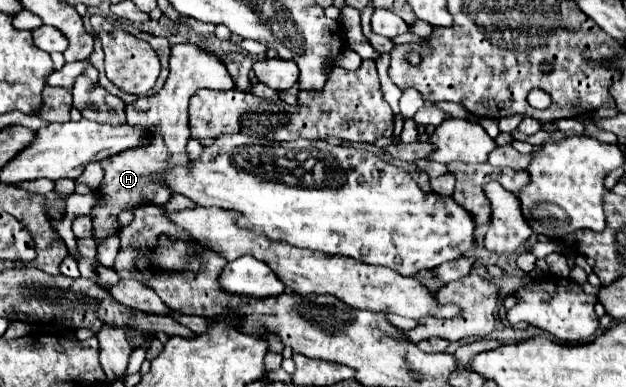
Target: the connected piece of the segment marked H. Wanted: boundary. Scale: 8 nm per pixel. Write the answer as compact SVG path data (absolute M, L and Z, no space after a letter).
M178 44L178 46L172 46L172 52L170 52L170 74L164 88L154 96L138 98L136 102L126 106L128 124L132 128L148 130L150 142L132 150L124 150L100 162L104 168L104 180L100 184L100 206L96 206L92 212L96 240L104 240L106 236L120 230L118 214L122 210L132 210L134 206L140 206L140 202L152 202L160 206L170 200L172 192L168 190L168 186L162 186L158 176L164 174L166 170L172 170L178 166L186 168L192 164L186 154L186 142L190 138L188 100L200 88L228 90L228 88L234 88L234 82L228 70L220 64L220 60L214 54L208 54L194 44Z

